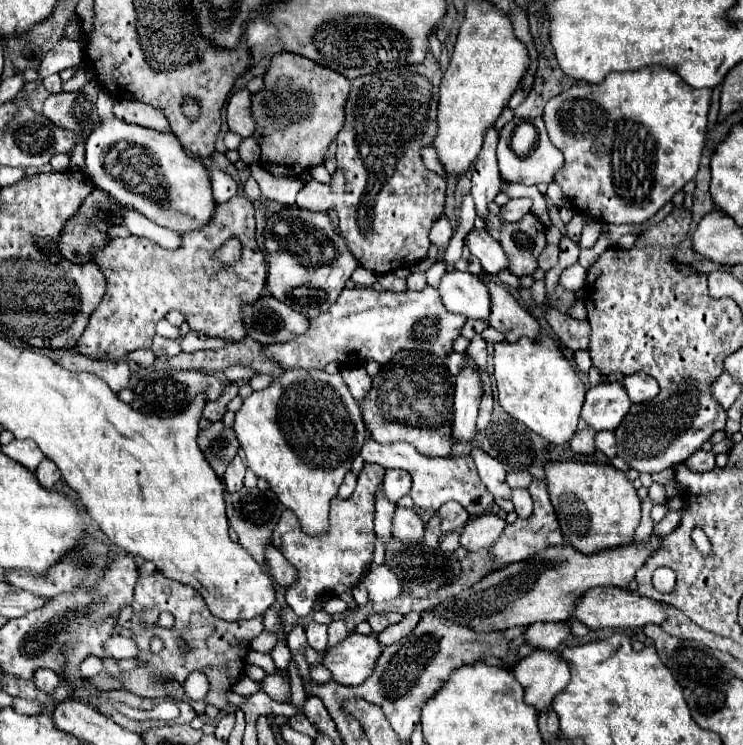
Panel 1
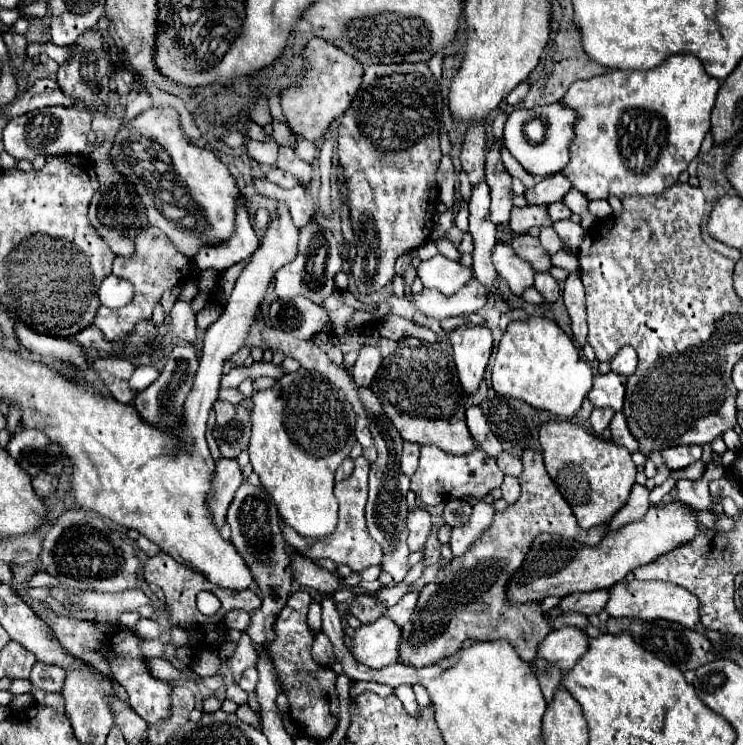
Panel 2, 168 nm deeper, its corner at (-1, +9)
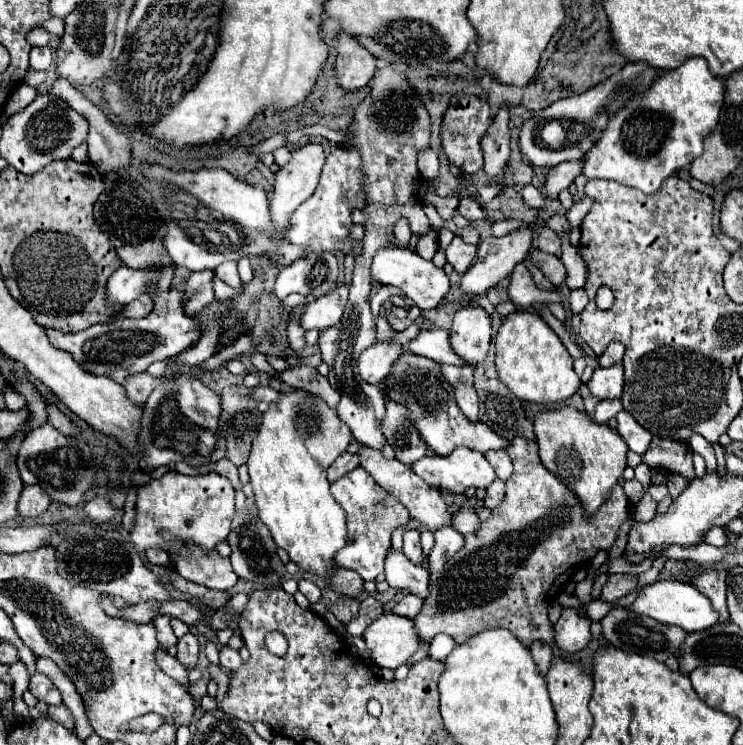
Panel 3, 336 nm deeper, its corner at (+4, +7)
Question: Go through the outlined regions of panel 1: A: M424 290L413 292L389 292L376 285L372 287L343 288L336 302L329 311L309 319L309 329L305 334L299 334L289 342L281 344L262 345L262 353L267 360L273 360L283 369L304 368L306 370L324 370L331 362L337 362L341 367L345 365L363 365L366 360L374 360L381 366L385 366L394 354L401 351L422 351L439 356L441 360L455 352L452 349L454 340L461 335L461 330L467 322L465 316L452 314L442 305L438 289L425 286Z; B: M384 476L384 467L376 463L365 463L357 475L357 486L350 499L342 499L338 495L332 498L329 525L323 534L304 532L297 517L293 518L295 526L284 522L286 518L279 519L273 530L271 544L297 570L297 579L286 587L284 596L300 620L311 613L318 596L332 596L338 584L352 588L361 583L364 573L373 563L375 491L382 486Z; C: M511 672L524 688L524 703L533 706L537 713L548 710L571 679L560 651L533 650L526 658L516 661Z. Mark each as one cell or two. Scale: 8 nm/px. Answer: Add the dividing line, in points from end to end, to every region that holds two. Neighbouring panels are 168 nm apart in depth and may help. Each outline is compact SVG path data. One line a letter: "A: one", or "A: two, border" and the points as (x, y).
A: one
B: one
C: one

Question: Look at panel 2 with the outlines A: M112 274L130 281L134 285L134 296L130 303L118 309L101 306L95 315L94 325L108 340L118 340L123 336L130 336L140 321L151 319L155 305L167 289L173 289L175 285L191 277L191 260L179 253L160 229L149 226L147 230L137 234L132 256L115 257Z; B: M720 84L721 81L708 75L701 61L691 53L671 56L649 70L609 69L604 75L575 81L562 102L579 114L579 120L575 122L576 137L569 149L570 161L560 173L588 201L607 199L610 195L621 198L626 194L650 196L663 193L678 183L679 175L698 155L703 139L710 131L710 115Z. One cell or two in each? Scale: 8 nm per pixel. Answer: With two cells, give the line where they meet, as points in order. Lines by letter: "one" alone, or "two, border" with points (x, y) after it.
A: one
B: one

